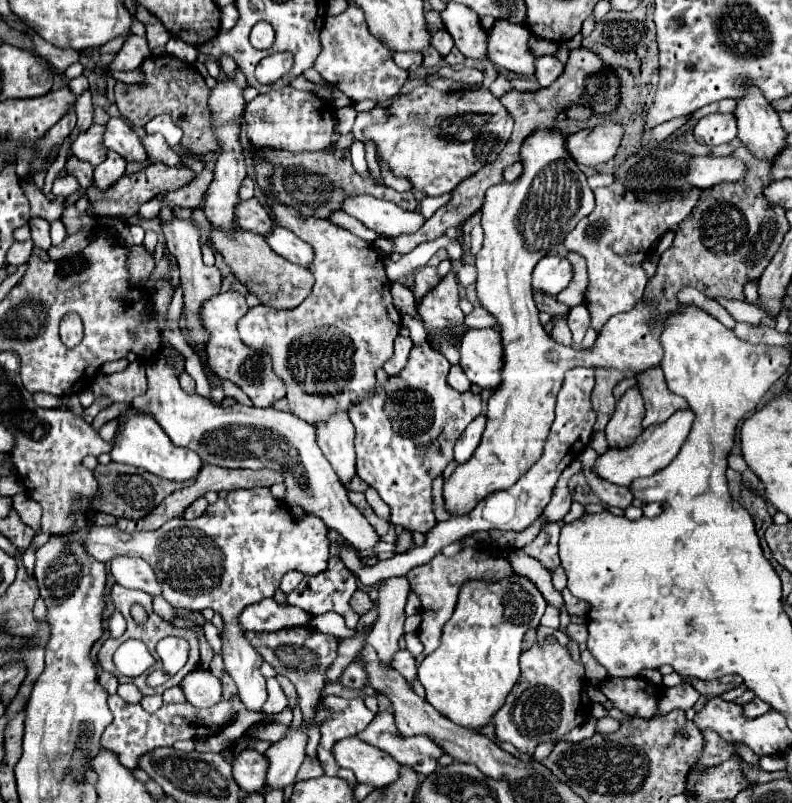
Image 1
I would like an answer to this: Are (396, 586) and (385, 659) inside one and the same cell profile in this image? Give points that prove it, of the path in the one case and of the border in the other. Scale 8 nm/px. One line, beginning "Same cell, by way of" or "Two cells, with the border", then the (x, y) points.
Same cell, by way of (391, 646)

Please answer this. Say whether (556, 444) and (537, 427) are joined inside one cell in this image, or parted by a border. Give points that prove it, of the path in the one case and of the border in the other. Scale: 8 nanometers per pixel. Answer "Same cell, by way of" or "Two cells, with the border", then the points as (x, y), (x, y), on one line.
Two cells, with the border (516, 482), (542, 457), (544, 444), (548, 439), (550, 428), (555, 420), (557, 395), (562, 389), (564, 380)

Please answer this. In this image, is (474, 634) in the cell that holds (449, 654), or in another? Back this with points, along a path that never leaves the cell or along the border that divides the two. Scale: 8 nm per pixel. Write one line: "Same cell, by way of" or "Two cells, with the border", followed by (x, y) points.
Same cell, by way of (457, 642)

